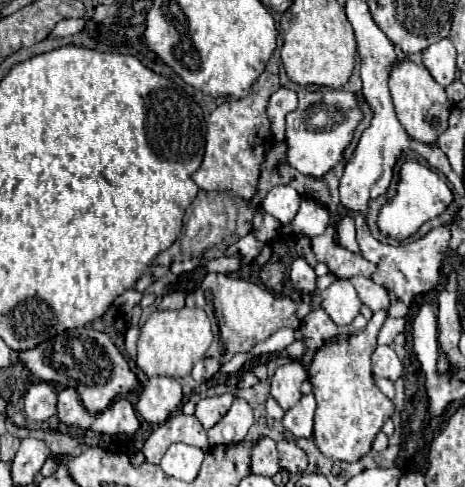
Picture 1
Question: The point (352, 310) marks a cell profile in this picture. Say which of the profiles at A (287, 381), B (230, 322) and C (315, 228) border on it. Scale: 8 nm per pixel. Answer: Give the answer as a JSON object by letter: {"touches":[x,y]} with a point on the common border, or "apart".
{"A":"apart","B":{"touches":[320,298]},"C":"apart"}

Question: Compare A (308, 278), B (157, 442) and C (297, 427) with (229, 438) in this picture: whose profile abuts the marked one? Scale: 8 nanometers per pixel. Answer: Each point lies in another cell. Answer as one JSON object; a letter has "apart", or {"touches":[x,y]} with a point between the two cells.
{"A":"apart","B":{"touches":[206,439]},"C":"apart"}

